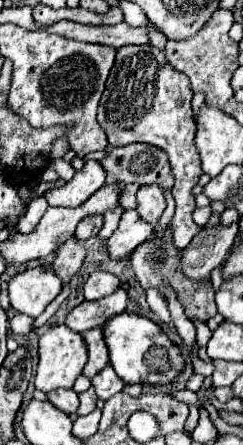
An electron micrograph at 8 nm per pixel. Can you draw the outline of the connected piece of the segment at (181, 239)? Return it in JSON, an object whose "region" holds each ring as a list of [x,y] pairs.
{"region":[[[122,46],[116,50],[116,62],[106,80],[106,90],[98,106],[98,122],[108,134],[110,146],[128,146],[134,142],[146,142],[162,148],[168,154],[176,184],[172,196],[176,200],[176,214],[172,218],[172,234],[176,248],[184,250],[188,242],[200,232],[200,226],[192,220],[194,194],[192,188],[204,174],[200,168],[200,156],[194,144],[196,124],[192,118],[192,88],[186,74],[174,70],[164,52],[156,46]]]}

